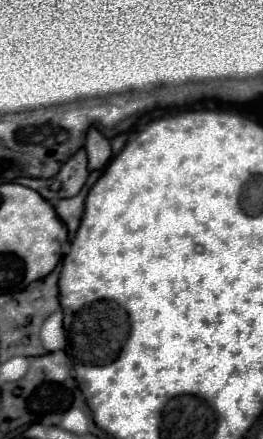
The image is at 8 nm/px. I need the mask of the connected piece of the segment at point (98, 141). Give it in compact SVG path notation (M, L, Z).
M89 128L85 150L89 156L89 170L101 170L111 160L111 144L97 128Z

